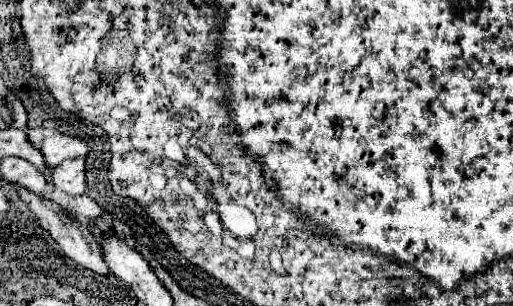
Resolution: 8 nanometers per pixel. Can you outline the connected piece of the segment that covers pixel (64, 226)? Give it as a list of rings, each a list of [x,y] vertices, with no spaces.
[[[16,186],[16,192],[18,192],[20,200],[34,212],[38,224],[44,230],[50,232],[52,240],[56,240],[60,244],[60,248],[62,248],[62,252],[64,252],[66,258],[74,260],[82,268],[88,268],[88,270],[92,270],[92,272],[96,272],[100,276],[112,276],[108,264],[104,262],[104,250],[102,250],[102,246],[96,242],[94,234],[86,226],[82,226],[80,222],[72,222],[70,218],[64,218],[64,214],[56,214],[56,206],[52,206],[52,202],[44,202],[44,198],[40,198],[40,194],[32,194],[28,190],[20,190],[18,186]]]

